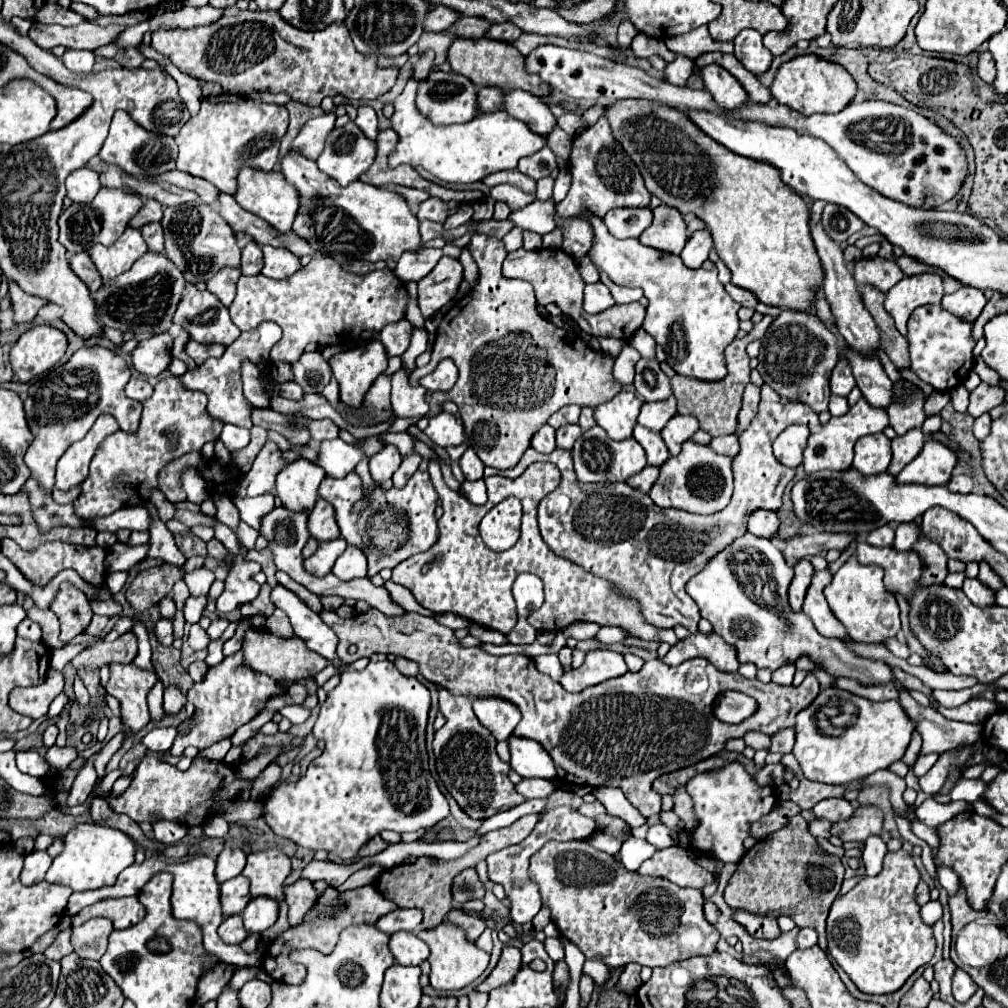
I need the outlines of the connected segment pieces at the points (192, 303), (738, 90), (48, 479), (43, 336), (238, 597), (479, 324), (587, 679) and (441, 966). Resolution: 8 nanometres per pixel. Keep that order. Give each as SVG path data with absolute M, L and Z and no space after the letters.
M186 282L184 296L174 314L174 322L180 324L192 340L204 344L224 344L230 346L240 330L232 324L228 308L218 300L216 294L208 290L198 290L196 284Z
M708 64L700 70L704 88L714 96L714 100L724 108L738 108L748 102L746 90L740 82L720 64Z
M84 346L66 364L46 372L30 386L24 412L34 440L24 454L24 462L30 468L32 478L44 490L54 488L56 462L68 450L68 446L88 434L96 416L112 414L122 430L132 434L138 430L142 404L124 394L124 386L130 376L128 364L116 352L104 346Z
M34 326L26 330L10 350L10 364L20 382L50 370L60 362L68 348L66 336L52 326Z
M212 538L208 542L208 556L226 564L226 568L228 568L228 576L224 580L226 588L216 600L216 608L220 612L232 612L234 608L238 608L258 596L260 584L254 580L254 574L260 572L260 564L250 562L240 554L232 554L216 538Z
M474 234L468 246L480 268L480 282L442 318L436 332L432 360L426 366L414 368L408 382L410 386L418 386L420 378L430 374L442 358L452 358L460 370L458 382L450 392L428 392L426 402L432 410L444 402L456 402L456 406L460 408L464 430L468 434L468 444L476 450L480 460L492 468L514 468L526 448L530 448L534 434L548 422L548 418L556 410L566 404L596 408L604 402L610 402L610 398L614 398L622 390L622 386L614 382L612 376L614 358L594 352L576 332L558 328L542 318L536 310L536 298L530 282L510 280L502 276L500 268L507 256L502 240L486 234Z
M590 650L584 658L584 664L576 670L566 671L560 684L568 692L580 692L588 686L606 682L610 678L618 678L626 672L628 668L622 654L612 650Z
M442 922L440 926L436 926L434 930L422 930L418 932L418 938L422 942L428 944L430 948L430 984L434 990L444 992L444 990L460 990L468 984L472 984L488 966L490 954L486 954L484 950L476 948L476 944L466 942L466 936L462 934L462 930L458 930L456 926L450 926L448 922Z

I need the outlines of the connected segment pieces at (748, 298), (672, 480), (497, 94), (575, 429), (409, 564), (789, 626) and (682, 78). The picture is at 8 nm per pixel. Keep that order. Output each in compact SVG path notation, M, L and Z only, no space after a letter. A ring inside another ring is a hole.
M726 284L726 290L728 290L728 294L730 294L736 302L740 302L740 304L746 306L746 308L756 308L756 306L760 304L760 300L756 298L754 292L744 290L744 288L736 286L736 284Z
M692 440L684 442L682 452L660 466L660 476L650 490L650 498L660 508L682 508L686 512L714 514L730 502L732 494L732 458L714 454L708 446Z
M496 86L478 88L478 106L482 110L500 110L502 108L502 92Z
M578 424L562 426L556 430L556 446L562 450L572 450L574 442L582 436L582 428Z
M440 460L428 462L428 474L432 478L432 484L442 500L444 514L438 520L438 540L436 544L420 554L414 554L412 558L406 558L392 570L392 580L396 584L402 584L410 588L410 592L416 596L416 600L428 608L434 614L452 612L458 614L474 624L500 630L508 634L516 626L516 604L512 598L512 584L518 574L530 572L536 574L544 582L544 594L546 600L540 610L532 612L528 616L528 622L537 631L557 631L582 620L582 622L598 622L600 626L620 626L630 632L630 636L642 638L642 640L658 640L656 628L652 624L646 624L646 620L640 614L640 606L634 600L620 598L612 594L610 584L606 580L594 578L590 572L586 572L582 566L564 560L550 552L546 542L540 536L538 530L538 518L536 508L538 502L558 488L560 484L560 470L554 464L530 464L530 468L524 470L518 478L502 478L502 476L490 476L486 478L488 486L488 502L484 506L476 506L470 500L466 500L462 494L452 492L444 478ZM516 496L522 504L522 521L520 540L504 552L492 552L478 534L478 524L484 518L484 514L494 508L498 502ZM432 556L442 556L442 562L428 572L422 572L422 566Z
M746 532L712 556L685 589L698 604L702 618L712 622L714 632L736 646L740 662L754 662L758 668L776 670L788 660L810 654L830 676L846 676L866 686L888 684L894 678L890 666L856 656L842 640L820 636L806 614L794 614L790 610L786 594L790 578L792 568L784 562L782 552L768 538Z
M676 54L674 62L670 62L664 70L664 78L670 80L670 84L678 84L684 86L684 82L688 80L688 76L694 72L696 62L692 58L686 58L682 54Z

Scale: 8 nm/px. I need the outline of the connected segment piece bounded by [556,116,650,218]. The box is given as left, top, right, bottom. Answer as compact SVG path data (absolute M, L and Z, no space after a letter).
M604 116L594 126L586 128L580 136L574 138L570 154L570 174L572 174L572 186L566 198L556 204L556 212L562 218L574 216L578 214L578 210L594 210L594 214L604 218L608 210L618 206L636 208L650 204L650 192L644 186L638 166L612 138L608 120Z

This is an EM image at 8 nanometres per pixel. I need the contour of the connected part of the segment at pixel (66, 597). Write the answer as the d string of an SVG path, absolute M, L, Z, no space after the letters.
M62 584L56 600L52 602L50 610L58 616L60 620L60 640L66 644L78 634L82 634L90 620L92 620L92 610L90 610L90 600L80 592L78 588L70 584Z

